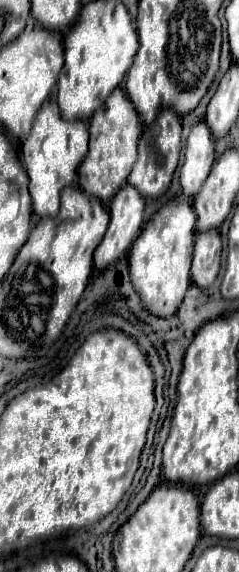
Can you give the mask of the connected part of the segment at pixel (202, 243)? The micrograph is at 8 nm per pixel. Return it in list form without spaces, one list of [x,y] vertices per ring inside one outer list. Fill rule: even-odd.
[[[218,229],[198,233],[196,245],[194,245],[194,259],[192,259],[192,281],[206,289],[214,283],[218,271],[220,271],[220,233]]]

